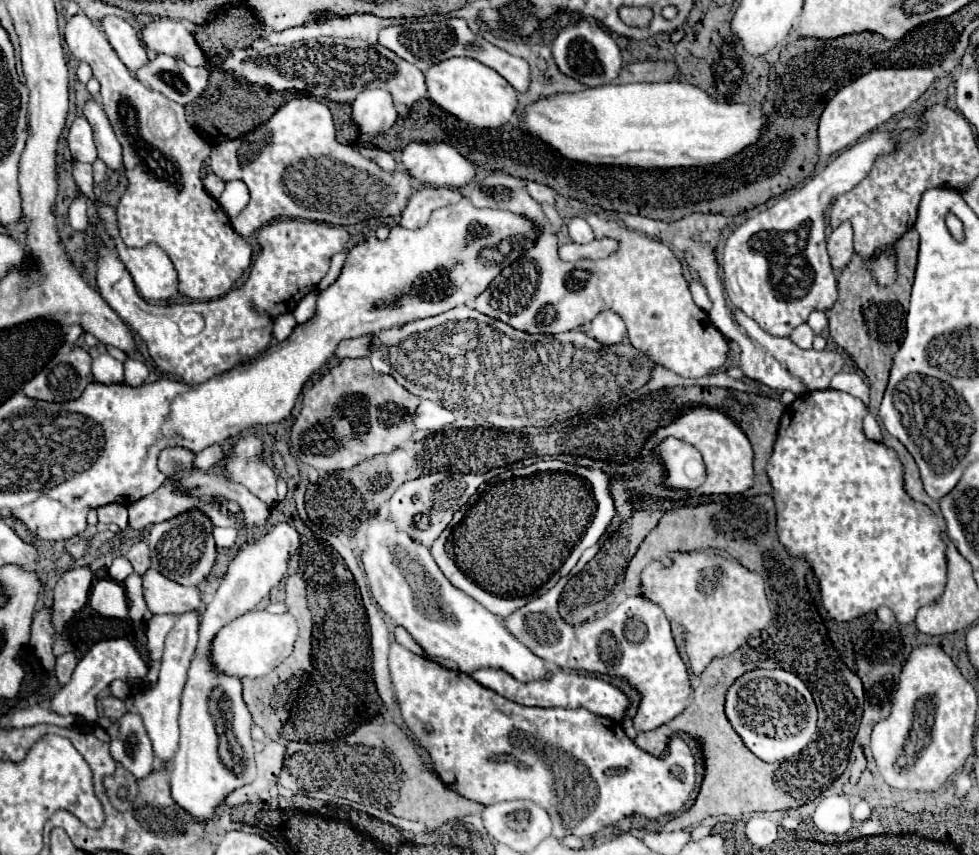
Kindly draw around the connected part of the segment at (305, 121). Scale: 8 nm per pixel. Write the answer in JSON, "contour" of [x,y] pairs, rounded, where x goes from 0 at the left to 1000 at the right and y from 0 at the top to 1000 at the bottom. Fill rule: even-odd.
{"contour":[[[303,113],[295,118],[258,156],[220,170],[216,174],[213,195],[230,214],[240,209],[248,212],[256,226],[254,240],[236,260],[238,268],[265,268],[281,254],[307,254],[338,263],[361,263],[379,254],[408,251],[412,247],[412,240],[416,240],[416,230],[422,223],[416,200],[395,202],[387,198],[379,186],[369,184],[359,170],[344,167],[338,130],[334,127],[334,123],[318,113]]]}

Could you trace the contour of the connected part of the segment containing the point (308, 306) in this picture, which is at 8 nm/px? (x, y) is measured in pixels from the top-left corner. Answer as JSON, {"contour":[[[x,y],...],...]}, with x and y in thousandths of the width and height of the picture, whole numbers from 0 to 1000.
{"contour":[[[320,340],[320,343],[312,345],[312,347],[303,354],[303,359],[299,361],[299,368],[301,368],[303,378],[314,375],[314,373],[322,366],[322,352],[324,352],[324,340]]]}

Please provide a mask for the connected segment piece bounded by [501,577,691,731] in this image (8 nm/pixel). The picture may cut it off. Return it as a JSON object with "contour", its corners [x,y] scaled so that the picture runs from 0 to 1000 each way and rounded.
{"contour":[[[575,675],[557,696],[512,724],[514,731],[549,768],[567,775],[573,782],[630,789],[640,796],[655,813],[655,822],[647,839],[647,850],[651,855],[669,853],[692,839],[704,825],[706,799],[702,778],[692,761],[685,731],[673,708],[659,698],[640,698],[618,722],[583,733],[569,717],[569,698],[573,687],[577,687],[577,680],[579,675]]]}

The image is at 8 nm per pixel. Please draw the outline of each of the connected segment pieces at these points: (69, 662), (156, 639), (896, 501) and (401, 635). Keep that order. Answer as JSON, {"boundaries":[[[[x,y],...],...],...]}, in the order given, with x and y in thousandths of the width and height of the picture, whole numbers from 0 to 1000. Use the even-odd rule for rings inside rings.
{"boundaries":[[[[68,761],[68,764],[58,768],[58,773],[56,773],[56,792],[58,792],[58,799],[62,804],[73,794],[77,778],[79,778],[79,768],[77,768],[75,761]]],[[[156,719],[154,722],[152,736],[150,736],[150,745],[152,745],[152,775],[150,778],[156,778],[158,773],[164,771],[166,752],[177,729],[179,729],[179,719]]],[[[824,457],[814,464],[800,483],[790,532],[783,542],[783,558],[790,570],[794,595],[794,623],[808,651],[828,661],[843,712],[853,726],[867,729],[898,710],[908,710],[918,729],[933,729],[939,710],[957,703],[967,682],[967,637],[963,621],[965,607],[955,602],[945,588],[933,586],[922,565],[922,544],[916,527],[888,516],[882,506],[886,476],[879,467],[853,457]]],[[[406,731],[406,733],[403,733],[403,750],[406,750],[408,754],[416,757],[418,761],[422,761],[424,766],[438,768],[438,766],[436,766],[436,761],[434,761],[434,759],[432,759],[432,757],[430,757],[430,754],[428,754],[428,752],[426,752],[418,740],[416,740],[416,736],[412,736],[410,731]]]]}

